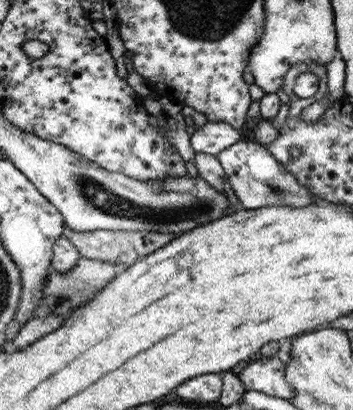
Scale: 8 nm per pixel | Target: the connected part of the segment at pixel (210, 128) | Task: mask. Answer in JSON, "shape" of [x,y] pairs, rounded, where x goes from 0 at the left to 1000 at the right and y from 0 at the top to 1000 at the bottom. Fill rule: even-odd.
{"shape":[[[586,298],[538,332],[538,356],[552,373],[609,378],[680,341],[683,332],[640,298]]]}

